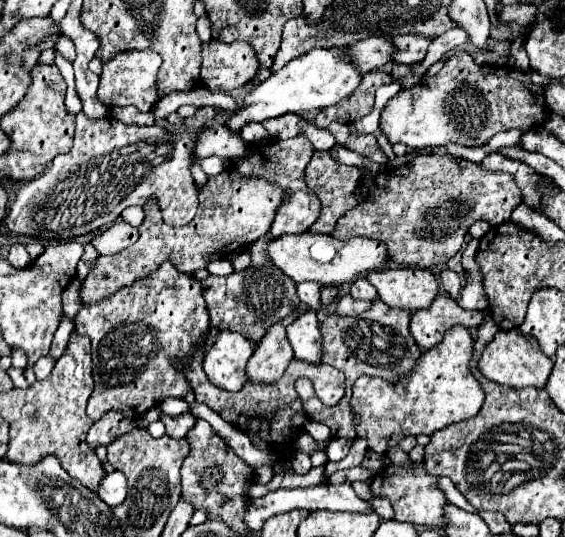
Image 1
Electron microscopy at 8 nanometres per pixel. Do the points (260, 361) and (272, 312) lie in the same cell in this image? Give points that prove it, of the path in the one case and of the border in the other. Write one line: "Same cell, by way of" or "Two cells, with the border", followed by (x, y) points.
Two cells, with the border (256, 346), (267, 334), (269, 327), (272, 327), (279, 321), (283, 321), (283, 319), (292, 315), (296, 310), (299, 310)

